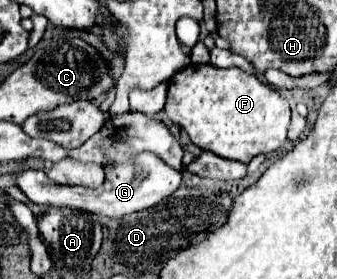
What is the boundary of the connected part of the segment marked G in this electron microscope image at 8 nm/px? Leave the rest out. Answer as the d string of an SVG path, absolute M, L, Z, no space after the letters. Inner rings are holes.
M144 153L136 155L128 165L110 165L106 167L106 181L100 189L80 189L80 187L64 187L56 185L46 177L44 171L24 171L18 179L18 187L26 193L30 201L40 205L44 211L50 207L70 207L84 209L88 213L96 213L102 217L124 217L128 213L136 213L156 205L158 201L170 197L182 183L182 173L160 161L156 155L148 153L148 161L144 161ZM136 171L142 171L142 177Z

